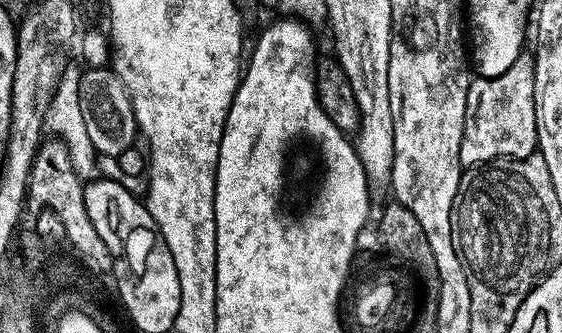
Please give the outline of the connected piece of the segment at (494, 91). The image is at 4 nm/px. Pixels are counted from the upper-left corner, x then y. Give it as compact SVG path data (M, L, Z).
M524 54L501 74L492 80L472 79L467 91L467 113L463 127L463 141L459 151L459 162L464 169L470 170L481 164L490 164L500 160L523 160L526 156L536 155L537 130L535 129L535 103L533 102L533 74L535 61Z

